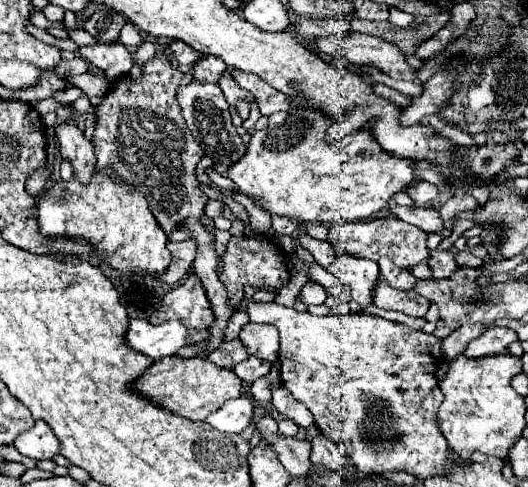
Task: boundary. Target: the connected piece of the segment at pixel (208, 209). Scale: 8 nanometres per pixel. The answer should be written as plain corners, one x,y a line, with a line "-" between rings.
209,200
207,202
207,206
205,206
205,214
209,216
209,218
217,218
219,214
223,216
223,218
227,218
227,220
231,220
231,222
235,222
235,220
239,220
223,202
217,202
217,200

